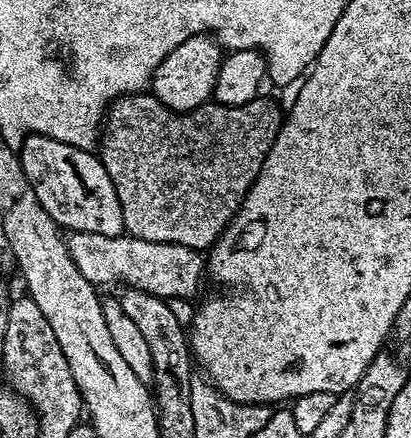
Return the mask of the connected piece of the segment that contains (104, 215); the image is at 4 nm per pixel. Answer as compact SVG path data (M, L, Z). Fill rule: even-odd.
M39 133L29 134L20 146L24 175L40 199L40 207L63 230L79 233L92 231L96 235L123 236L124 215L120 211L120 199L116 199L116 187L104 171L101 156L89 149L72 147Z

